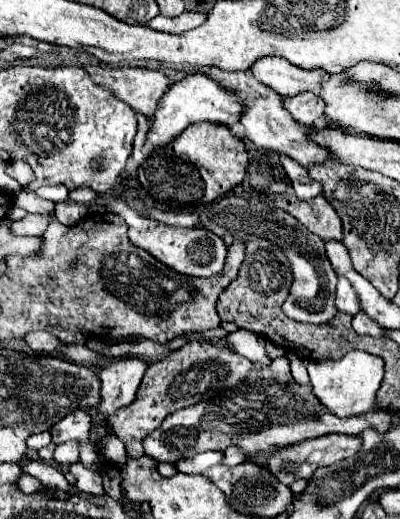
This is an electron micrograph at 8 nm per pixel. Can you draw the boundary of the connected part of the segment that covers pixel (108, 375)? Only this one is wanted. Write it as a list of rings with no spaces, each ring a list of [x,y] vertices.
[[[137,357],[117,359],[99,371],[101,401],[97,405],[103,417],[115,415],[119,409],[133,403],[135,393],[145,375],[147,363]]]

